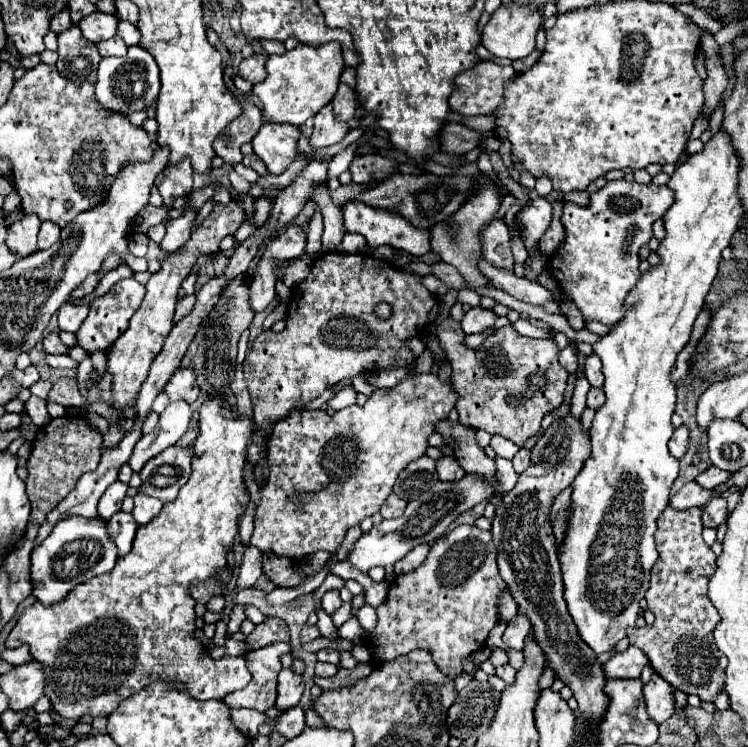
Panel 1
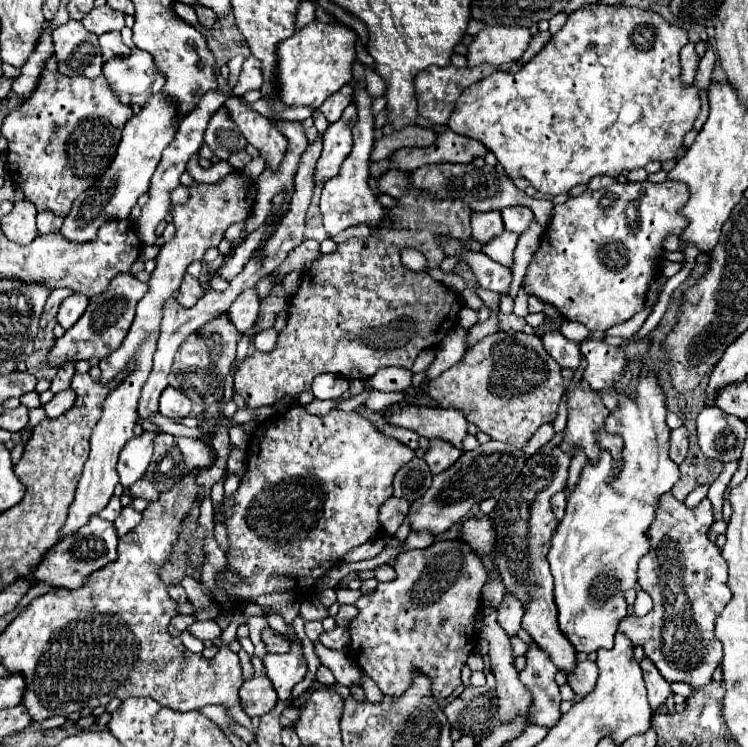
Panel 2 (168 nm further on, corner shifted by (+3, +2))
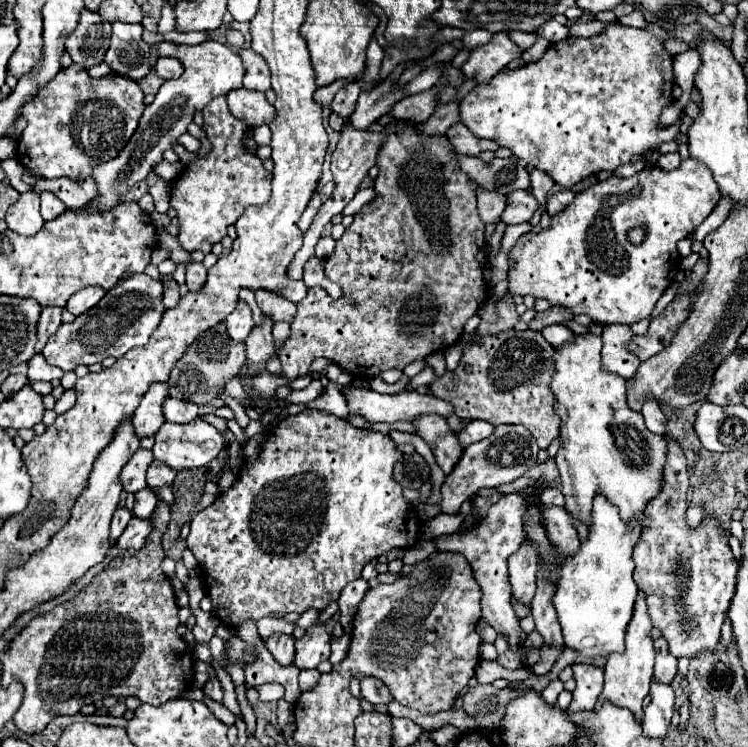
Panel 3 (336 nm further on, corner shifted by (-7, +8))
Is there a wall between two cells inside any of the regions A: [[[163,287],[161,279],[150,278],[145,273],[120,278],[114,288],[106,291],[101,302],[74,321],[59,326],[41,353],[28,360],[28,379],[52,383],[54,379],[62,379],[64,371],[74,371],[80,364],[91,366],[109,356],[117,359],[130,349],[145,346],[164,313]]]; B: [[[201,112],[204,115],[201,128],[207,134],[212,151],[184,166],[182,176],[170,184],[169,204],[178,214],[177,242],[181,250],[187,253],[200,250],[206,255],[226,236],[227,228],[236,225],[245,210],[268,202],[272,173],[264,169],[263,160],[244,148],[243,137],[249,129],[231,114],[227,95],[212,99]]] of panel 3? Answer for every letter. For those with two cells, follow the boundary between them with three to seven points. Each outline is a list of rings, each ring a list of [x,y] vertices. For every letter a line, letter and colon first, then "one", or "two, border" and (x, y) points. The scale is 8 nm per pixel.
A: two, border (41, 353), (48, 363), (59, 367), (63, 371)
B: one

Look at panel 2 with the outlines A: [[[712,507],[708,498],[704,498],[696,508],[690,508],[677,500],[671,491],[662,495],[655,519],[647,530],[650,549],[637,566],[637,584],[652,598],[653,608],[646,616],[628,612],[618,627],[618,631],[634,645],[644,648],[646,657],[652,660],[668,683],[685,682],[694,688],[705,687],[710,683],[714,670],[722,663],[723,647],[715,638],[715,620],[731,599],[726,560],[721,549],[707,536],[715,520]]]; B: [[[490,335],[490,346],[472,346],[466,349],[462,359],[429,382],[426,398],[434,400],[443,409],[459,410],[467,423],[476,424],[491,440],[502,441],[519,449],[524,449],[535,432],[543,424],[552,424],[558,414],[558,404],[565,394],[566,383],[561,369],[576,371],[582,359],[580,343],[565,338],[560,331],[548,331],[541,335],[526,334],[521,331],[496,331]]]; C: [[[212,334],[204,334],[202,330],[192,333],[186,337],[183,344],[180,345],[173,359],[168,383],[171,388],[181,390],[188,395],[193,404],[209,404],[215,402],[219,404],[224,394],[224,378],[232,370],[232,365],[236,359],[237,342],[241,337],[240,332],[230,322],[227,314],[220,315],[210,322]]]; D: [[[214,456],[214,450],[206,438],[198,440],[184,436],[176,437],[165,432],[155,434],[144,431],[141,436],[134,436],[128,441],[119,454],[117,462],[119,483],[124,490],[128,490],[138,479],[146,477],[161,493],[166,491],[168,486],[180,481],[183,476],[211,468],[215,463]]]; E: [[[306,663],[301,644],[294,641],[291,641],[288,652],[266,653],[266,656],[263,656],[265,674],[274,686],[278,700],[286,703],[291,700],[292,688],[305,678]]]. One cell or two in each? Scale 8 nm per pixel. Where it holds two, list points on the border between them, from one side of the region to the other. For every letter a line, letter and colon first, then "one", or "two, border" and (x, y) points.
A: one
B: two, border (539, 335), (543, 348), (561, 368)
C: one
D: two, border (157, 434), (152, 439), (152, 455), (145, 469), (145, 476)
E: one

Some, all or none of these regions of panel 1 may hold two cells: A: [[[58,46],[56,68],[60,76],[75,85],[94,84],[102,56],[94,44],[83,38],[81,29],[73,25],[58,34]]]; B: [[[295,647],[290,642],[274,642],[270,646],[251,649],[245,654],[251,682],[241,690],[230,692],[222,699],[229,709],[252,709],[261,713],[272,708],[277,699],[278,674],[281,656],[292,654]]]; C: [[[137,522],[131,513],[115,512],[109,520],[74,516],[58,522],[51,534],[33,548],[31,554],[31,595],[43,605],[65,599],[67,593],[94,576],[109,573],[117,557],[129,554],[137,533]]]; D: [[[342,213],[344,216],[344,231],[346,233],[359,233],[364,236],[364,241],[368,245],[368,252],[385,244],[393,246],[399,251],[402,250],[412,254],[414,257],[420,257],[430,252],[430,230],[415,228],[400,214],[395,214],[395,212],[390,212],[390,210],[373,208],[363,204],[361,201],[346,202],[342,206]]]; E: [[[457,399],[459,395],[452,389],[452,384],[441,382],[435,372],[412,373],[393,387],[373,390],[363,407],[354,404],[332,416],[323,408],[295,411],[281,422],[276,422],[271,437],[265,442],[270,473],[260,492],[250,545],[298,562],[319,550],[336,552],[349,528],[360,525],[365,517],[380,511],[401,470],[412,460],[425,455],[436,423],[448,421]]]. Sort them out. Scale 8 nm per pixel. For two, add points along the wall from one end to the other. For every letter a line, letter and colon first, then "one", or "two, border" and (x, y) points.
A: one
B: one
C: two, border (106, 521), (105, 528), (108, 538), (115, 547), (118, 556)
D: one
E: one

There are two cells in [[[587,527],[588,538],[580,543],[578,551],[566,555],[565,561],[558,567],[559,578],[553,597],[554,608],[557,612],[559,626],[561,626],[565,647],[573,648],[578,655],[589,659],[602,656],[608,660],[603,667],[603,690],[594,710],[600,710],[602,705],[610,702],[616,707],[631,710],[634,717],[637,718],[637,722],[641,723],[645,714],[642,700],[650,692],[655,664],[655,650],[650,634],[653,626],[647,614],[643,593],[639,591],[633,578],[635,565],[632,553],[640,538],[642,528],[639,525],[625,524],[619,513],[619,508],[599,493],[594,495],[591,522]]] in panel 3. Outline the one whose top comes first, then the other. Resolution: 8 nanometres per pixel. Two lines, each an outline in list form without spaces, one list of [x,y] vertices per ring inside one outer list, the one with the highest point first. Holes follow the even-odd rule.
[[[603,494],[594,495],[591,507],[591,522],[588,527],[588,538],[580,543],[578,551],[566,555],[559,569],[556,591],[553,597],[559,626],[565,647],[573,648],[578,655],[586,658],[608,657],[612,653],[621,653],[625,649],[625,637],[628,623],[634,613],[639,589],[633,578],[635,568],[633,550],[641,535],[639,525],[625,524],[619,508],[611,504]]]
[[[639,591],[637,602],[634,606],[634,613],[628,623],[625,637],[625,649],[621,653],[609,654],[607,664],[604,669],[603,690],[598,697],[594,710],[600,710],[605,703],[612,703],[616,707],[631,710],[637,722],[641,723],[644,717],[642,703],[646,695],[650,692],[651,682],[653,682],[653,667],[655,664],[655,650],[653,639],[651,638],[650,617],[647,614],[647,605],[643,599],[642,591]]]

